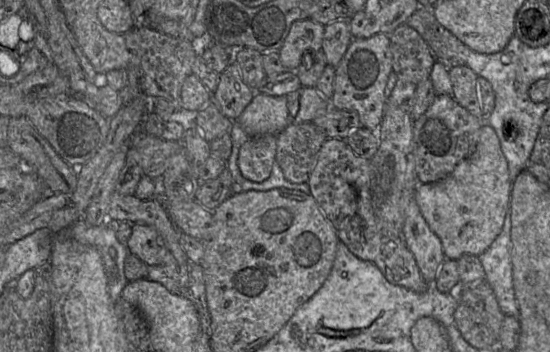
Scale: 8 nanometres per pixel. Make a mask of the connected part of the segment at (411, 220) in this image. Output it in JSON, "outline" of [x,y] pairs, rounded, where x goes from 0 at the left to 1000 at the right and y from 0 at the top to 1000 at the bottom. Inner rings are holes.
{"outline":[[[755,560],[736,591],[733,662],[740,705],[751,722],[769,790],[787,804],[811,736],[800,676],[782,651]]]}

